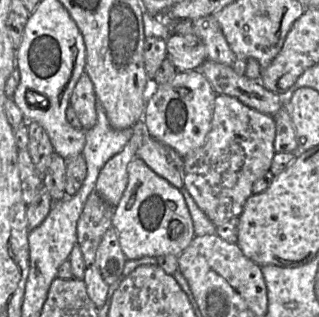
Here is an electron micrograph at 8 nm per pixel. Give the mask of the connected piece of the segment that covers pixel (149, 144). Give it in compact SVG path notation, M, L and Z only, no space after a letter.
M145 133L137 156L172 186L184 187L184 158L172 147Z

